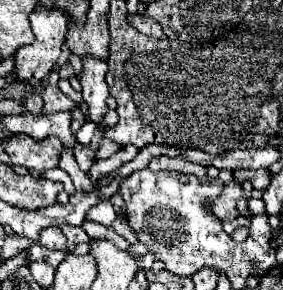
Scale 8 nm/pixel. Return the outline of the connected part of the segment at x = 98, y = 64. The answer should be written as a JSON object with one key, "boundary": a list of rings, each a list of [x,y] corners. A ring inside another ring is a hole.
{"boundary":[[[83,57],[83,71],[77,75],[81,83],[81,93],[85,103],[89,105],[89,121],[95,121],[97,125],[103,125],[103,115],[107,111],[105,99],[109,97],[107,83],[105,83],[105,73],[107,73],[107,59],[93,59],[93,57]]]}

